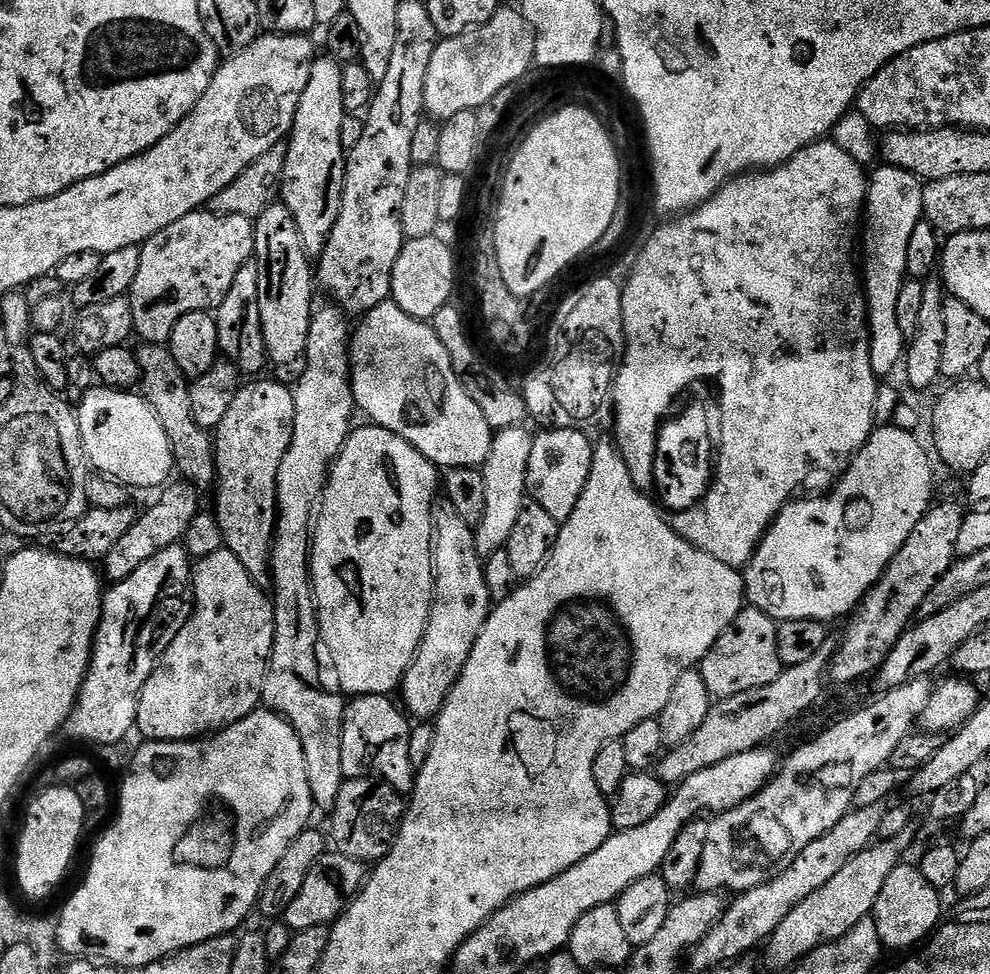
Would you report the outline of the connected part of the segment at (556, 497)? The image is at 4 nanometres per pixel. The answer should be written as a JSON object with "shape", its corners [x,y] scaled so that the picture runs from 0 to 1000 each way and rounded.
{"shape":[[[556,439],[538,447],[535,462],[535,478],[531,483],[533,509],[536,516],[547,520],[556,532],[567,536],[580,528],[588,503],[592,503],[592,491],[596,491],[600,452],[593,443],[585,439]]]}

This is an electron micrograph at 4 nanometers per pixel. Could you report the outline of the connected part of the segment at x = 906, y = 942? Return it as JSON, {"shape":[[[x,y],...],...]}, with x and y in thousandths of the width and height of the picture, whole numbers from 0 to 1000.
{"shape":[[[910,885],[895,901],[891,918],[887,918],[885,929],[881,931],[880,944],[885,946],[887,963],[894,974],[921,973],[932,970],[951,948],[951,917],[935,901],[931,901],[924,886]]]}

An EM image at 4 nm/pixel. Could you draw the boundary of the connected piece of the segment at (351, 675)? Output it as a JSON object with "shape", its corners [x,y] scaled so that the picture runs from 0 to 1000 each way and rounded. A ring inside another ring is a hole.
{"shape":[[[383,437],[371,438],[361,438],[353,444],[347,461],[335,475],[335,484],[331,486],[331,496],[327,498],[327,507],[317,530],[317,545],[313,550],[313,590],[315,610],[319,617],[319,636],[323,639],[323,661],[326,668],[328,665],[332,676],[335,677],[335,686],[339,689],[339,698],[343,701],[344,711],[356,717],[392,715],[403,704],[404,697],[408,694],[408,699],[404,702],[404,710],[408,714],[407,726],[411,734],[416,737],[421,735],[419,737],[421,740],[432,741],[444,734],[459,700],[467,692],[467,684],[471,684],[471,676],[475,676],[475,667],[479,667],[479,659],[483,659],[483,651],[487,651],[487,643],[491,643],[499,617],[491,602],[487,572],[481,565],[481,547],[478,539],[467,536],[463,524],[459,524],[459,520],[455,520],[451,511],[444,511],[436,522],[436,512],[439,511],[440,505],[442,509],[442,502],[446,497],[446,489],[440,477],[435,476],[418,458],[414,458],[410,450]],[[436,538],[440,541],[440,564],[437,567]]]}

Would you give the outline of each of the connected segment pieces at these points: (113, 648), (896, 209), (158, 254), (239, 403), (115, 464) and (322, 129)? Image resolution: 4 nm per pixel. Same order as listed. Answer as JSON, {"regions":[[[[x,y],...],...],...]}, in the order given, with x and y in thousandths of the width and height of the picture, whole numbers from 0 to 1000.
{"regions":[[[[177,559],[168,565],[160,565],[160,569],[156,569],[152,577],[143,577],[143,581],[139,581],[139,585],[131,589],[131,593],[112,601],[106,607],[105,620],[101,624],[101,642],[98,643],[97,654],[93,657],[93,675],[89,681],[89,690],[85,693],[81,710],[77,715],[77,723],[64,743],[65,752],[69,751],[77,760],[86,760],[90,766],[121,766],[129,755],[134,755],[143,704],[147,704],[170,658],[186,646],[188,613],[192,608],[192,592],[195,586],[190,566],[182,559]]],[[[889,170],[885,178],[880,178],[871,222],[871,295],[877,309],[877,348],[881,351],[879,374],[883,376],[883,384],[893,388],[910,377],[915,364],[915,347],[907,335],[907,302],[915,286],[915,256],[919,254],[919,243],[923,241],[923,232],[933,226],[933,189],[929,182],[910,172]]],[[[203,216],[180,224],[176,232],[160,236],[141,255],[139,282],[135,284],[135,294],[127,307],[133,315],[133,339],[142,345],[145,353],[169,354],[180,326],[197,320],[214,320],[222,315],[240,277],[248,273],[259,261],[259,231],[243,222],[222,222],[213,216]]],[[[259,388],[247,393],[240,400],[236,413],[232,413],[232,422],[224,428],[224,433],[216,440],[216,459],[218,461],[218,522],[216,529],[224,544],[226,563],[244,577],[244,581],[256,593],[270,592],[271,573],[275,568],[275,549],[279,543],[279,496],[281,478],[293,458],[297,446],[297,401],[279,390]]],[[[94,396],[80,412],[79,430],[86,469],[100,488],[115,491],[133,503],[161,502],[171,496],[170,488],[176,485],[172,454],[168,441],[164,441],[164,433],[160,433],[144,406],[133,400]]],[[[324,56],[313,72],[313,84],[305,92],[305,105],[297,117],[293,143],[289,148],[289,170],[285,175],[285,207],[297,220],[305,253],[313,265],[322,265],[345,211],[345,191],[349,155],[345,150],[344,129],[349,118],[345,105],[345,66]]]]}

